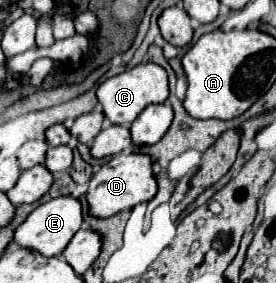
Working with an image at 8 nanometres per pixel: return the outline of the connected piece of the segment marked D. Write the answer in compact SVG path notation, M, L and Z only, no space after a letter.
M119 153L113 155L89 181L87 201L89 213L95 217L111 217L119 211L133 209L137 203L153 199L157 193L157 179L149 155L143 153Z

